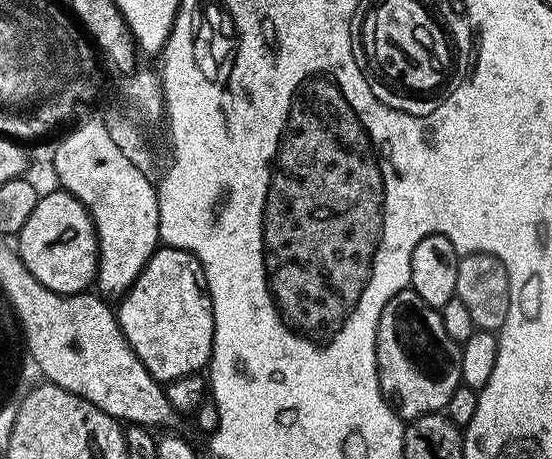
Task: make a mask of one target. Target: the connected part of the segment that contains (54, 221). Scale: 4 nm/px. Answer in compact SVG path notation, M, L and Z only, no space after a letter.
M53 190L39 198L32 217L24 221L24 229L16 236L16 250L40 285L61 295L81 295L98 274L98 235L82 202L64 190Z

